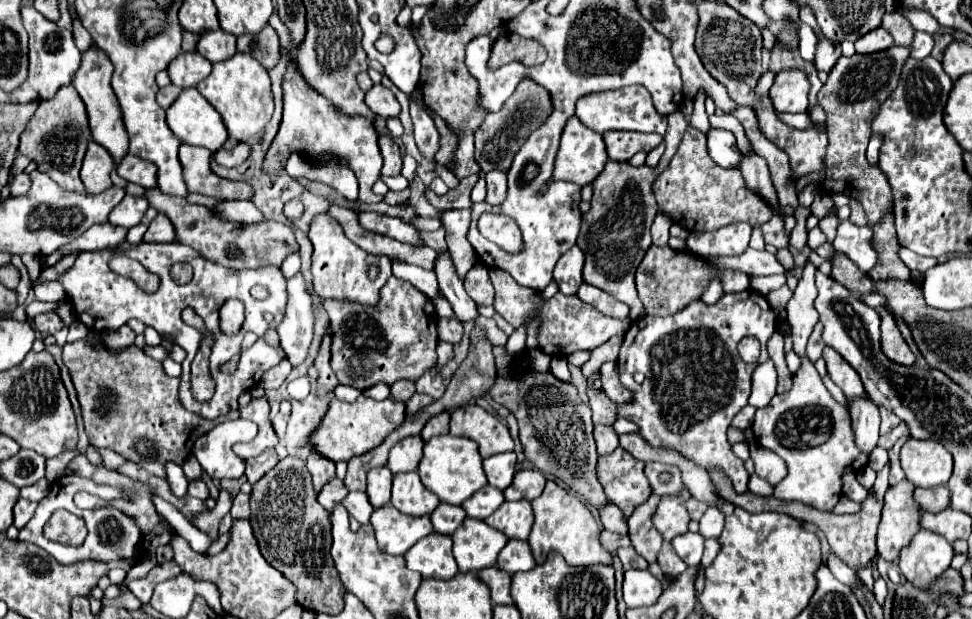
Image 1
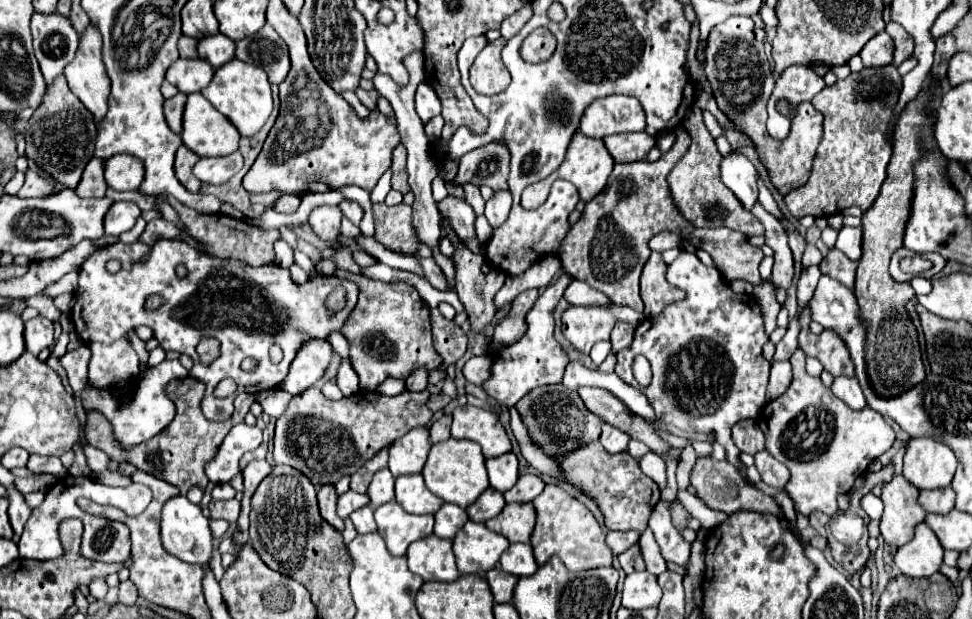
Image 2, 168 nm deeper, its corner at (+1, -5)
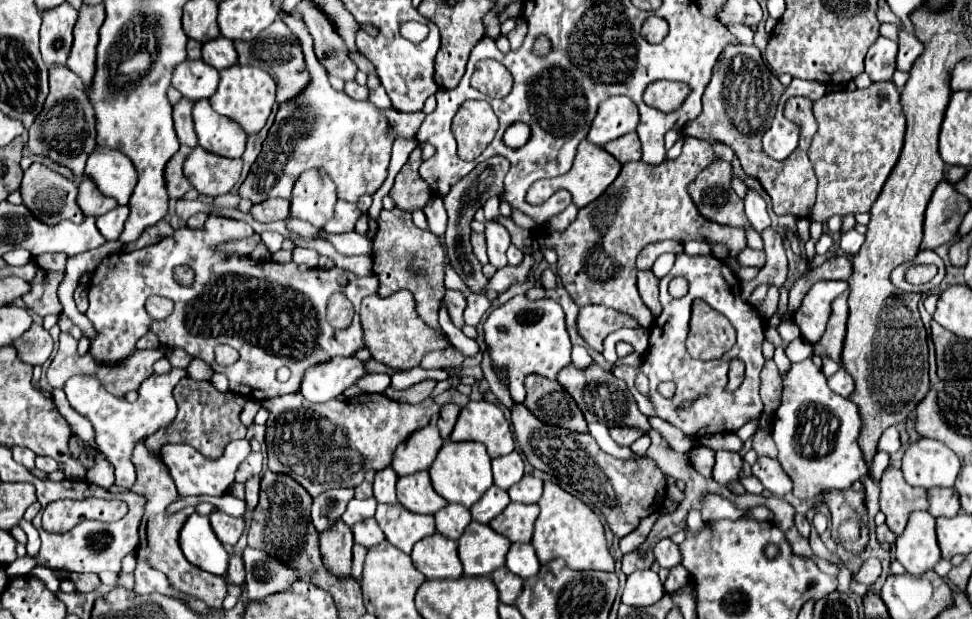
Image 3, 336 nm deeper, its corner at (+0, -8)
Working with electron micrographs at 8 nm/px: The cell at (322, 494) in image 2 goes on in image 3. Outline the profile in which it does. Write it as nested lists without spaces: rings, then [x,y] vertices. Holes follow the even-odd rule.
[[[342,520],[336,528],[332,528],[332,532],[324,532],[324,536],[320,536],[322,562],[330,574],[338,578],[350,576],[352,546],[354,546],[352,530]]]

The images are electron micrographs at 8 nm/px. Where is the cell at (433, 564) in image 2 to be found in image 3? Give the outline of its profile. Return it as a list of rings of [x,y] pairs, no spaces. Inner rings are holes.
[[[438,532],[426,536],[414,546],[412,562],[430,580],[462,576],[462,564],[458,558],[456,542],[440,536]]]

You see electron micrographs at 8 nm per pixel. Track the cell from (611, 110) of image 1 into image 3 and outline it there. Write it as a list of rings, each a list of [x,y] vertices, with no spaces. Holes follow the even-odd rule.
[[[614,96],[600,104],[592,128],[588,132],[588,140],[596,146],[604,146],[606,142],[636,130],[636,124],[638,124],[636,104],[624,96]]]

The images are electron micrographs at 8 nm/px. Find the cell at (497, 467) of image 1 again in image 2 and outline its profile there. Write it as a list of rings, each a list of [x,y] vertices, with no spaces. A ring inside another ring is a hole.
[[[505,453],[495,459],[487,459],[489,483],[493,489],[505,493],[517,481],[517,457],[513,453]]]

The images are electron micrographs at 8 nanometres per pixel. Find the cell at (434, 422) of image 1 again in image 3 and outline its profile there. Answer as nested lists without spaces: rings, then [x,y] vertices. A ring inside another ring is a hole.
[[[444,404],[442,410],[440,410],[440,418],[438,418],[438,428],[440,428],[440,434],[444,440],[448,440],[454,424],[456,424],[456,418],[460,414],[460,406],[458,404]]]

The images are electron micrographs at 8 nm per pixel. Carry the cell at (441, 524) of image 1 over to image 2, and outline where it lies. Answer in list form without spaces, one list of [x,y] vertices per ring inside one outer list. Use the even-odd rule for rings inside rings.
[[[443,503],[441,509],[435,513],[435,529],[433,533],[437,537],[445,537],[445,539],[453,539],[455,533],[465,525],[467,521],[467,513],[465,509],[453,505],[453,503]]]

